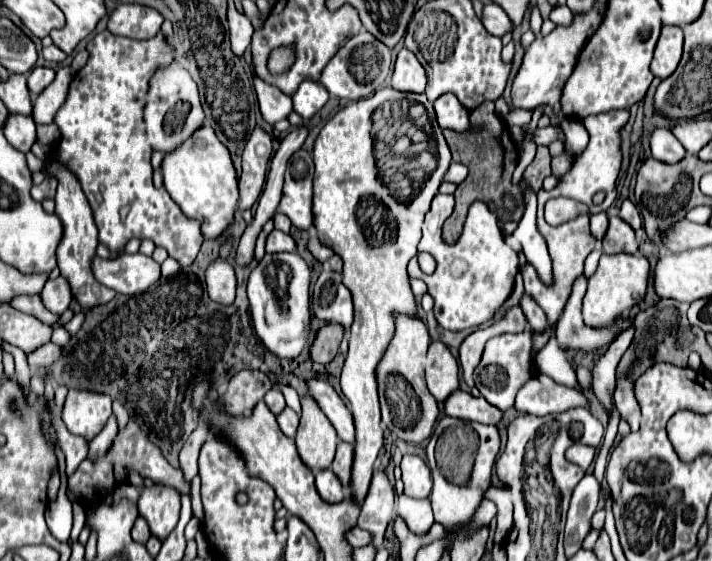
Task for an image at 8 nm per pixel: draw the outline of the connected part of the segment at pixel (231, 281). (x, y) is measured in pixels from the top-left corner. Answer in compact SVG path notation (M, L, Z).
M217 259L209 263L205 271L205 283L207 283L207 293L213 301L221 305L231 305L235 299L235 287L237 287L237 277L235 269L231 263Z

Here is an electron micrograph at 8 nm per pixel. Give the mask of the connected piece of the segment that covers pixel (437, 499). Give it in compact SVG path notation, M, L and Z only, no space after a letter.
M471 423L471 427L475 429L475 433L479 435L479 447L477 447L477 455L475 455L475 463L469 475L469 483L465 487L455 487L451 485L443 473L439 471L439 467L435 463L431 463L431 473L433 473L433 493L431 493L431 505L433 505L433 515L435 521L441 523L443 527L447 527L449 531L453 531L455 527L463 527L469 517L475 513L477 505L483 499L485 489L491 485L491 473L493 473L493 465L495 459L499 455L499 433L495 425L483 425L483 423Z

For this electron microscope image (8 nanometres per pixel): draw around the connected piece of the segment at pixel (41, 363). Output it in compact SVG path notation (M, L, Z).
M45 343L45 345L41 345L41 349L27 353L27 363L33 369L45 369L45 367L51 365L51 361L53 361L53 357L57 357L57 353L61 353L59 345Z

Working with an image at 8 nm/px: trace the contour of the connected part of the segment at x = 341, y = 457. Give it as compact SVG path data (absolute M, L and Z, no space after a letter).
M339 443L337 445L337 455L333 459L333 465L331 465L331 471L337 473L339 481L345 483L349 481L349 467L353 463L353 447L349 443Z

